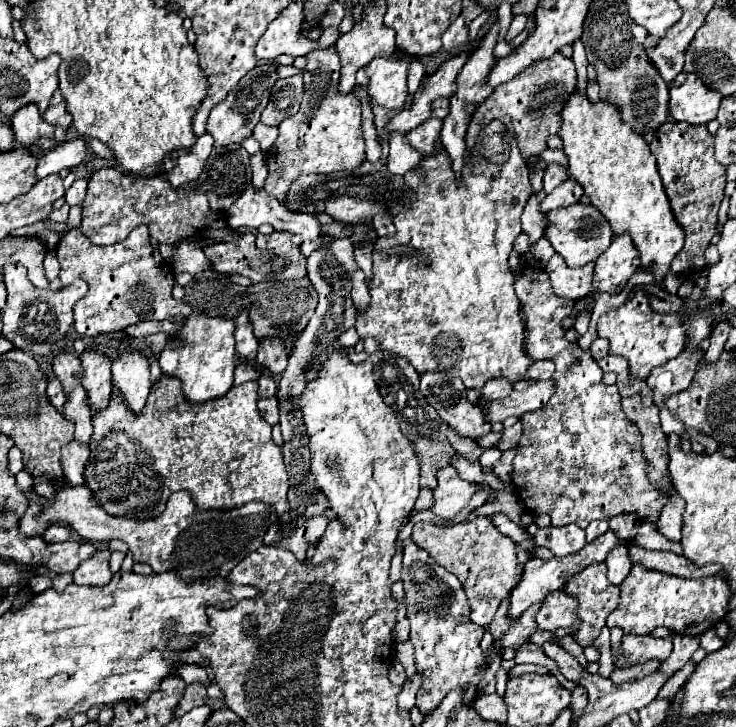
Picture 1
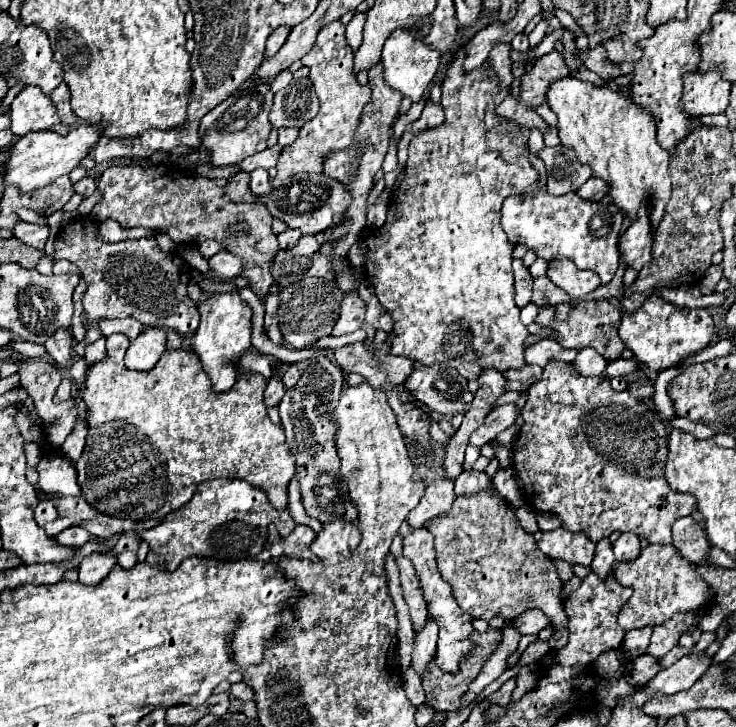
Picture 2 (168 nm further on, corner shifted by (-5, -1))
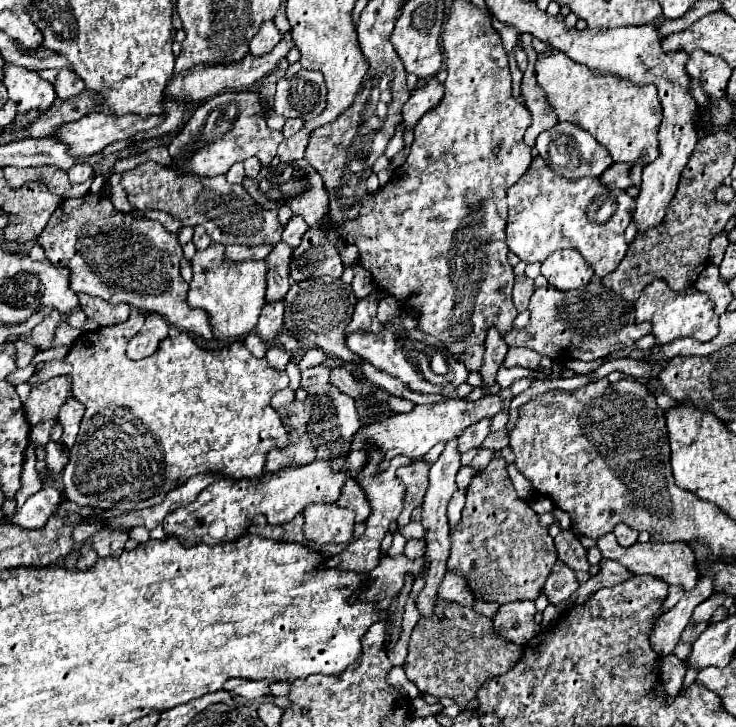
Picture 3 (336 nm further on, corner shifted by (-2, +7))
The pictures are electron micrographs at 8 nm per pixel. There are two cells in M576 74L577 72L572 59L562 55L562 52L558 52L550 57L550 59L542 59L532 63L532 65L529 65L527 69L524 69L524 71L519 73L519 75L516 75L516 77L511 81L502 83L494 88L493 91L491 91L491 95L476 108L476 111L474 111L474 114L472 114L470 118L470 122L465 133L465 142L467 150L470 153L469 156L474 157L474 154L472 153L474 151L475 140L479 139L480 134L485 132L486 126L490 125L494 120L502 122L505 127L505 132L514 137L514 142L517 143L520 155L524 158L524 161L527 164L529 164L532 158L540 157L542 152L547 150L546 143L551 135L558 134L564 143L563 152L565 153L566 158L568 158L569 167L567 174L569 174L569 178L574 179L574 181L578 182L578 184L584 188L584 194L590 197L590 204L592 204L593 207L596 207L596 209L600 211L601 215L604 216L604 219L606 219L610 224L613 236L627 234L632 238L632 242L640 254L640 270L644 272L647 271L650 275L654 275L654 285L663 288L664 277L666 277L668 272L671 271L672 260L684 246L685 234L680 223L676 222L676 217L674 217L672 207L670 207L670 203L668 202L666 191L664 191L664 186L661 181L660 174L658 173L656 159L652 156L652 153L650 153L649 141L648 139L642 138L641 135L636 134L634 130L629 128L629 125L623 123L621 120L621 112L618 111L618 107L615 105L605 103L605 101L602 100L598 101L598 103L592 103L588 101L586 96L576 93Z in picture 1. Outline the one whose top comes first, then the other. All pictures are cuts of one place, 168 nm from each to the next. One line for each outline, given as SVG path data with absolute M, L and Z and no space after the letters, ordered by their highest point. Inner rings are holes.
M562 52L554 54L550 59L542 59L532 63L527 69L524 69L519 75L507 83L502 83L491 91L491 95L487 97L474 111L470 118L469 125L465 133L465 142L469 156L474 157L475 140L479 139L480 134L485 132L486 126L492 121L498 120L504 124L505 132L514 137L517 143L520 155L524 158L525 163L529 164L532 158L538 158L544 150L547 150L547 141L551 135L557 135L562 123L562 109L570 100L570 96L576 91L576 69L572 59L562 55Z
M576 92L570 96L561 116L557 134L564 143L569 178L584 188L590 204L610 224L613 236L627 234L632 238L640 254L640 270L654 275L654 285L663 288L672 260L684 246L685 234L668 202L648 139L623 123L615 105L602 100L592 103Z

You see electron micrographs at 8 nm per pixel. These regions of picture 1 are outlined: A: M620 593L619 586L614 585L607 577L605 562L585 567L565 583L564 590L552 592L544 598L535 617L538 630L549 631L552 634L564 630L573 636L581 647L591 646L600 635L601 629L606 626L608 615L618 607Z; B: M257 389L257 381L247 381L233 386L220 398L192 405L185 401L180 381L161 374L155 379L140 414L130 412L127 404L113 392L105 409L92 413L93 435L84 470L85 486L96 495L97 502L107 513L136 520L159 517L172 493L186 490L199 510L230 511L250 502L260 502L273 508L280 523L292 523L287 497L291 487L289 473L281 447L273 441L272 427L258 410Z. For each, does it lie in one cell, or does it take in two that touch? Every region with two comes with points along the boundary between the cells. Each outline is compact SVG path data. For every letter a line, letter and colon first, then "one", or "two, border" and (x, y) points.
A: two, border (562, 590), (572, 594), (578, 602), (578, 619), (572, 632), (573, 635)
B: one

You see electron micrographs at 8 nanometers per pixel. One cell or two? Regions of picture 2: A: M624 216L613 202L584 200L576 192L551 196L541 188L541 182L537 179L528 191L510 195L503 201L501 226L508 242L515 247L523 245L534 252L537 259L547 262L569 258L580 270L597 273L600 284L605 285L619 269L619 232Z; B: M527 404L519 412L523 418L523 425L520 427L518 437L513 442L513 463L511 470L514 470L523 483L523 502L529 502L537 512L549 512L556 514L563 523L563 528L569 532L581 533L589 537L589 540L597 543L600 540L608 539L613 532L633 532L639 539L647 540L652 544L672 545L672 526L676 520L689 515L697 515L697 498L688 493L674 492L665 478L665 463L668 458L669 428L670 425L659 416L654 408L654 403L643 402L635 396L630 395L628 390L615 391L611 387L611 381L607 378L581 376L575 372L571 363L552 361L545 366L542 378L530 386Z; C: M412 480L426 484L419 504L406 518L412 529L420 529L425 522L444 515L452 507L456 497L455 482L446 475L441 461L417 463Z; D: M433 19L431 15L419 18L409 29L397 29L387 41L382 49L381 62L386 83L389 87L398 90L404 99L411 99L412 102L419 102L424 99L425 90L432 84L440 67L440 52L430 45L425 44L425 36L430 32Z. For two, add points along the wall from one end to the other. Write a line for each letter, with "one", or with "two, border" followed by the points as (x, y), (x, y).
A: one
B: one
C: one
D: one

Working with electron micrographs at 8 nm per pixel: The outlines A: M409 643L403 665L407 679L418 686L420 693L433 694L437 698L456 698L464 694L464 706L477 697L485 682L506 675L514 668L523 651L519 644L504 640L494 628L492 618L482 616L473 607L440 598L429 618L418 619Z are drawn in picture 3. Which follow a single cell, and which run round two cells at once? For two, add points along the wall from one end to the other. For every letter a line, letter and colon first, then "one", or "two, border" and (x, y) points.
A: one

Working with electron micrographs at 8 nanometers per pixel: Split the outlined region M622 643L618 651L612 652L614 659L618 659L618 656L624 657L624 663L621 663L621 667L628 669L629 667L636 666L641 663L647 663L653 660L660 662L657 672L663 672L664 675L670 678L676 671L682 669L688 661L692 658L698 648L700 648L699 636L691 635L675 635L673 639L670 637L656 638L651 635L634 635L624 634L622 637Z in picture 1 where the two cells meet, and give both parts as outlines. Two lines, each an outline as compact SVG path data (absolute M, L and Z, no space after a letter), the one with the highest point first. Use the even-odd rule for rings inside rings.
M624 634L618 651L612 652L614 659L624 657L621 667L628 669L641 663L653 660L665 661L671 655L673 639L670 637L656 638L651 635Z
M675 635L671 655L665 661L660 662L657 672L663 672L670 678L690 661L698 648L700 648L699 636Z

